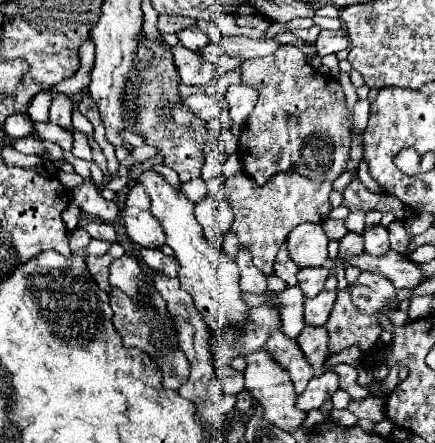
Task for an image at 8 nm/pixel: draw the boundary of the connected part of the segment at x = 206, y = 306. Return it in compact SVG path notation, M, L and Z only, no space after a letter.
M154 168L142 170L142 174L136 178L138 184L142 184L152 200L152 214L162 224L166 234L166 244L174 248L174 256L178 258L182 270L178 274L182 288L194 298L194 306L202 312L206 324L210 326L212 334L224 332L228 326L242 324L246 318L246 304L240 298L240 272L236 262L224 252L224 248L212 248L206 240L206 234L202 232L202 226L198 224L194 216L194 202L188 200L188 196L166 182L162 174L158 174Z

